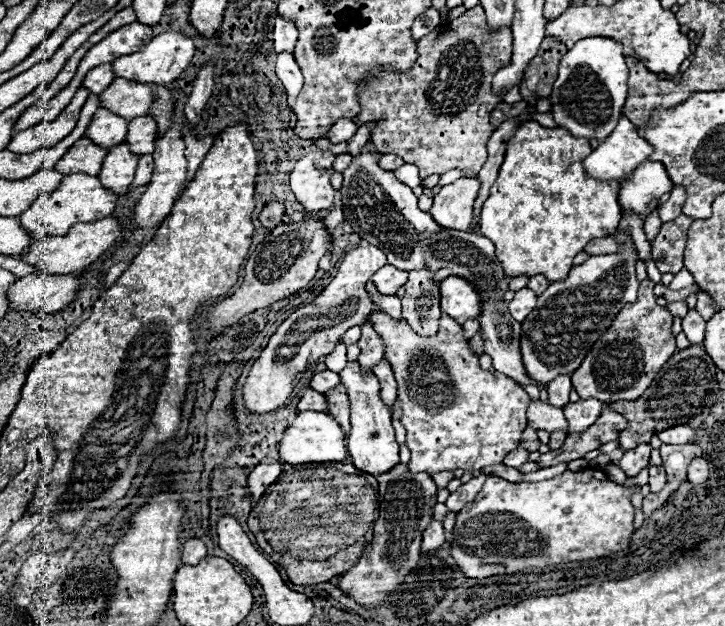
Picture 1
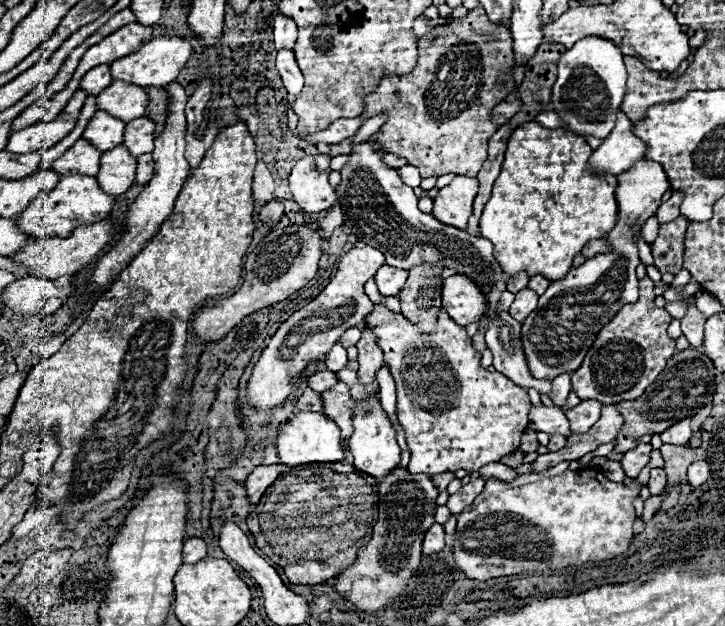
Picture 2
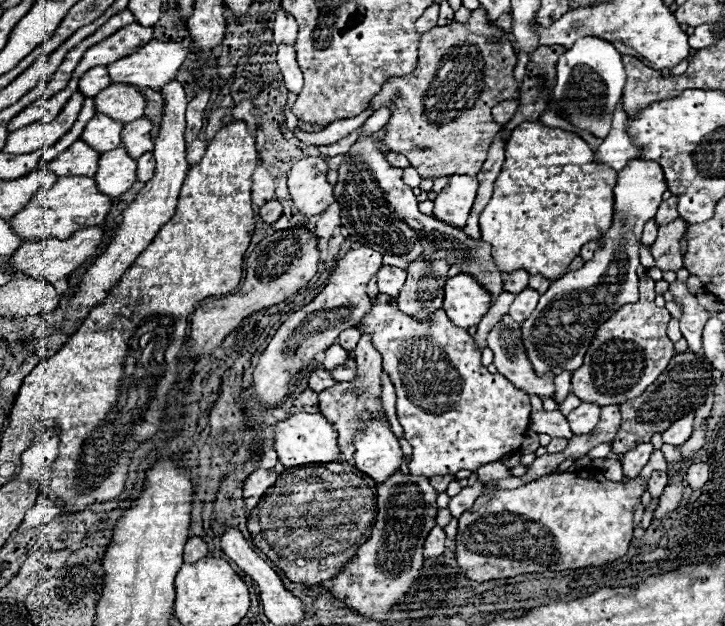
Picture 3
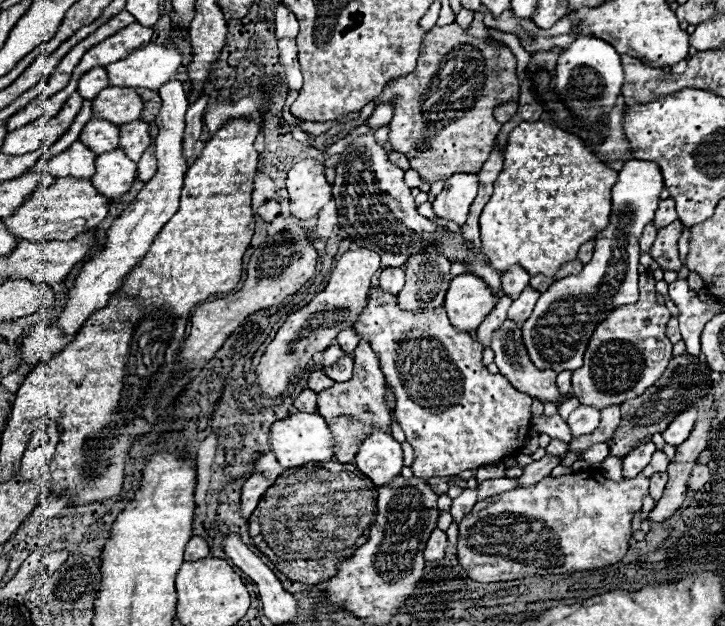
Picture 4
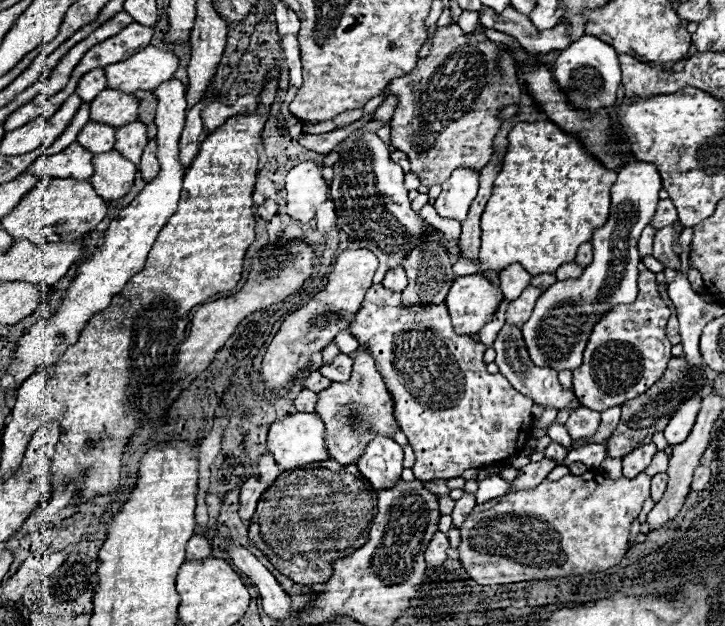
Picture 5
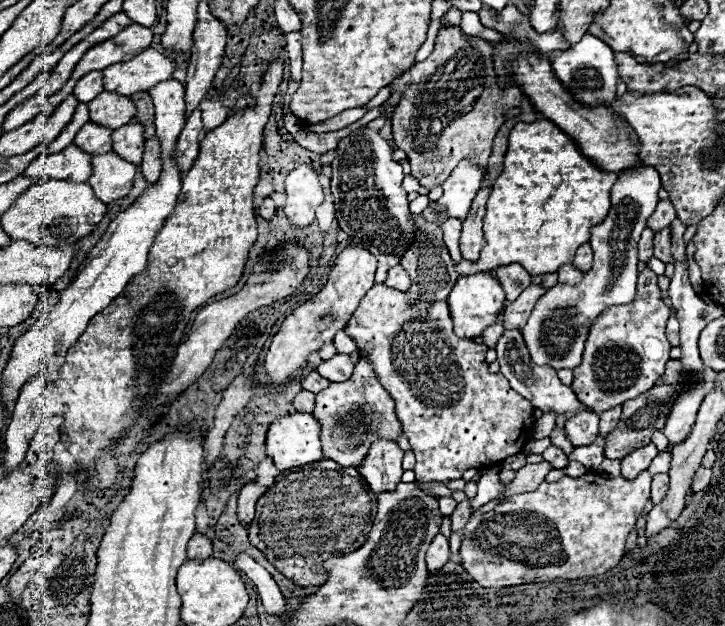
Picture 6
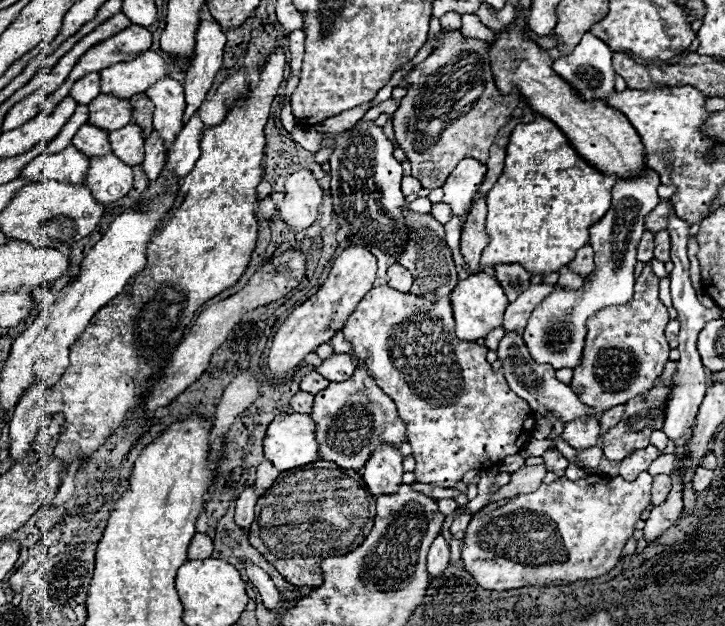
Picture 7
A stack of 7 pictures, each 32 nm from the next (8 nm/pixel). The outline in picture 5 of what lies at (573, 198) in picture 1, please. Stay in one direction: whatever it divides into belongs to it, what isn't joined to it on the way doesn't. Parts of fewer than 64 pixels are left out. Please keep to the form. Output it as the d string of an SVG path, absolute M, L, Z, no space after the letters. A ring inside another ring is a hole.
M518 122L508 134L506 166L494 182L494 192L480 218L482 248L478 264L460 258L453 271L458 276L475 274L478 270L500 270L510 264L522 264L532 276L554 274L562 264L572 262L578 246L590 242L596 228L602 228L610 212L610 188L616 182L616 172L604 168L592 154L584 150L578 138L564 132L552 122Z

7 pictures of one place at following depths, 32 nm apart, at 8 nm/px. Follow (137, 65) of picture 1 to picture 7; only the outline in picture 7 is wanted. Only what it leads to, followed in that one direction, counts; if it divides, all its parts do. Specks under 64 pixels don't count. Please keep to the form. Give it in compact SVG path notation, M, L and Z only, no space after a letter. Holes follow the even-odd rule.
M154 50L142 52L130 62L108 66L100 72L102 92L118 98L132 98L134 94L146 92L154 82L168 78L172 62Z

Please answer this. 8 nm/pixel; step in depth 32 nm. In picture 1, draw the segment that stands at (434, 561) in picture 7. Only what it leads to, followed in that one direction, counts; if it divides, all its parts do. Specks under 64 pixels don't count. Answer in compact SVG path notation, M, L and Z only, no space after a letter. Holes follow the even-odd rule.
M432 520L432 524L428 524L428 528L422 534L422 550L430 552L430 550L440 548L442 544L444 544L444 528L442 528L442 522Z

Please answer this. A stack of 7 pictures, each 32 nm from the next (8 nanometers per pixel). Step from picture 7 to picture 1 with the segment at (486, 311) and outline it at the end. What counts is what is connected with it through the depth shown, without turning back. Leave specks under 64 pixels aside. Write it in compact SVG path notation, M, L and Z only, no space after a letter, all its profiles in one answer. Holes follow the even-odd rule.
M448 276L440 282L440 308L458 324L464 324L480 314L480 296L464 278Z

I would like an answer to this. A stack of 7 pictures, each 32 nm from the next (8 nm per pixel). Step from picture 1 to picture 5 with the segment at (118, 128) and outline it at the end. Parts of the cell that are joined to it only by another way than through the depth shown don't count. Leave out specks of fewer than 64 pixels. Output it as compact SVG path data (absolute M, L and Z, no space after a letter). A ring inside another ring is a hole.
M90 120L82 132L78 134L78 144L82 144L86 150L94 152L94 154L102 154L102 152L110 152L114 150L114 126L108 126L104 122L94 122Z

